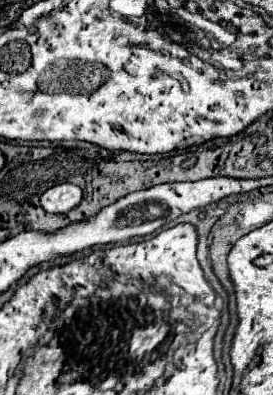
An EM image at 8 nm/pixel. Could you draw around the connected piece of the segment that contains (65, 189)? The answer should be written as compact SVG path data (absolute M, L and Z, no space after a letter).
M74 184L52 186L40 198L42 208L46 212L52 212L52 214L70 212L74 206L80 204L80 200L82 200L82 190L78 186L74 186Z

